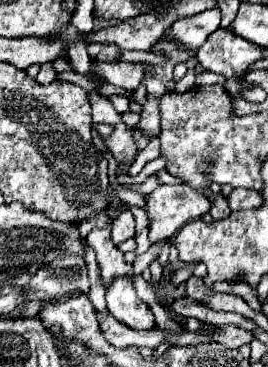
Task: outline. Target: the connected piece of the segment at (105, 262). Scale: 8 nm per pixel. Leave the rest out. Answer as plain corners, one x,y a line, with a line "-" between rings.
110,225
102,227
102,229
92,229
86,237
86,243
94,247
96,251
96,259
100,265
100,275
102,275
102,283
108,285
114,277
122,277
128,275
132,277
132,265
126,265
122,251
116,249
116,245
110,239

